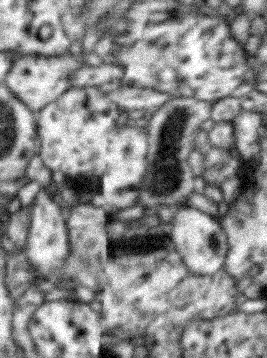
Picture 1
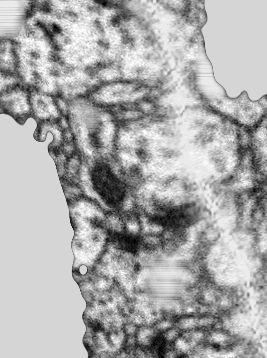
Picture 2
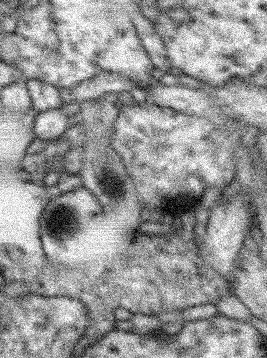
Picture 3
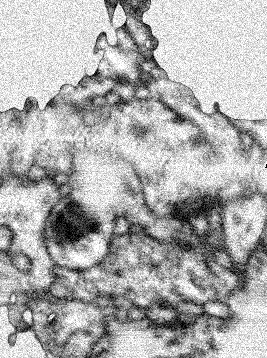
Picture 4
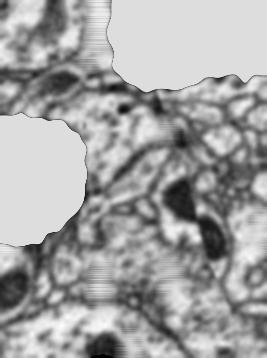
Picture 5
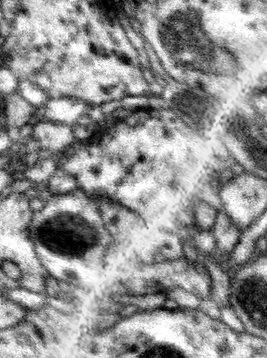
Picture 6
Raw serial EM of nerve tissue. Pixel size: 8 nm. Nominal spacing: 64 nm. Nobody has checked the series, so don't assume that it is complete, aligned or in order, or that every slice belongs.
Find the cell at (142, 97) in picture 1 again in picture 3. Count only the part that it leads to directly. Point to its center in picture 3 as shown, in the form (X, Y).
(95, 89)

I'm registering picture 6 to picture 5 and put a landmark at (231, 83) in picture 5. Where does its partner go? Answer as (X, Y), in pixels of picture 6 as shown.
(43, 71)

